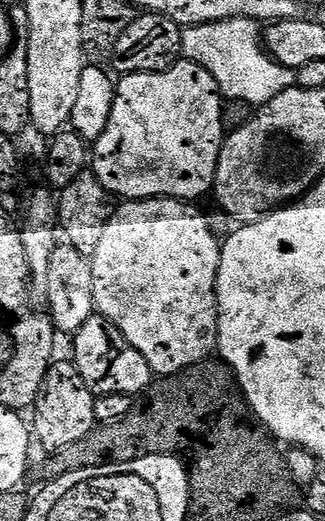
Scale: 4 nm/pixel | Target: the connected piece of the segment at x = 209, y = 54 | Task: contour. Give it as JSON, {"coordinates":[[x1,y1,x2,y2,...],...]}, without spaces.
{"coordinates":[[247,16,185,27,182,56,185,61,199,65,211,77,225,101,263,106,297,83,297,73,293,69,282,66,268,55,262,43,261,25]]}

